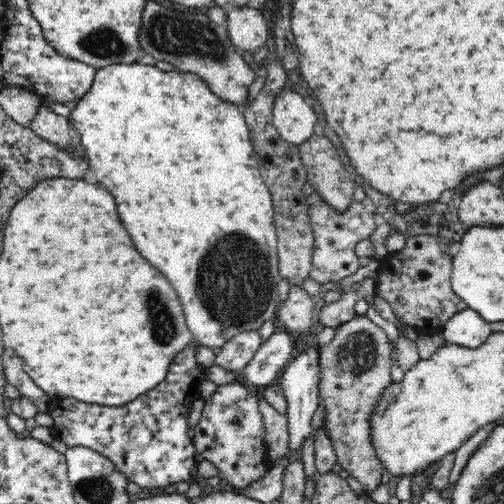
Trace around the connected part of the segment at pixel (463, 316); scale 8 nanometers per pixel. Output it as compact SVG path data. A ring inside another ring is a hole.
M467 307L448 318L437 334L446 344L478 348L487 341L491 331L489 322L485 321L476 310Z

